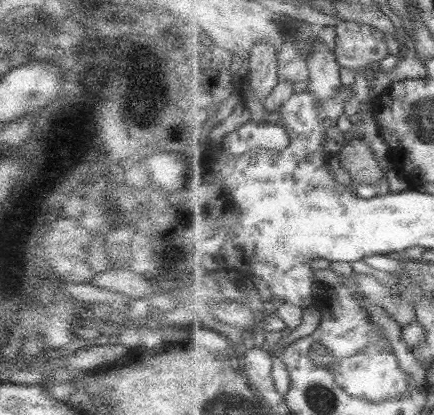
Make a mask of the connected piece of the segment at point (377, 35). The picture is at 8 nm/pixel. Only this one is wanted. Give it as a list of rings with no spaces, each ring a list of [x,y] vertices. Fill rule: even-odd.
[[[342,20],[336,29],[336,54],[342,67],[363,71],[391,55],[387,35],[361,22]]]

